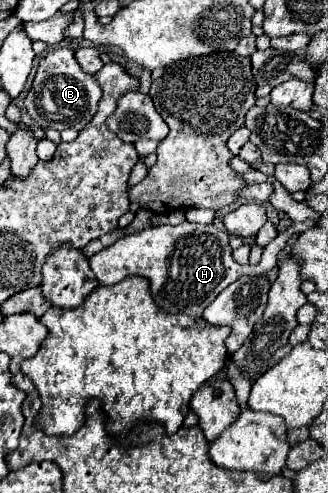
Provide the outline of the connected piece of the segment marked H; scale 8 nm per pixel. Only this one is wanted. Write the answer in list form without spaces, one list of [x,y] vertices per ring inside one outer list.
[[[183,222],[177,226],[155,226],[145,228],[135,234],[127,234],[109,248],[103,248],[89,264],[99,280],[99,284],[115,284],[127,276],[145,276],[151,282],[153,300],[159,304],[161,310],[171,314],[189,314],[193,318],[201,318],[203,310],[225,290],[233,280],[241,278],[243,274],[263,274],[277,264],[279,252],[287,246],[295,232],[303,232],[309,224],[299,224],[281,232],[265,250],[263,258],[257,266],[241,266],[231,258],[229,234],[219,230],[213,224],[195,224]]]

